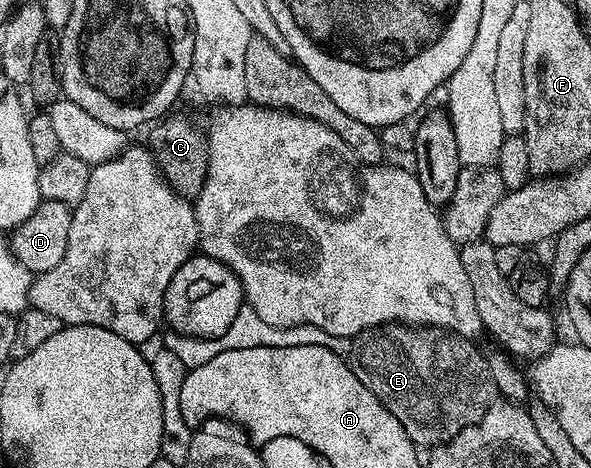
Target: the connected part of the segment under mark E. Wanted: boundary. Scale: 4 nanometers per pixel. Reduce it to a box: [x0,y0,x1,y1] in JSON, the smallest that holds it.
[350,323,498,447]

